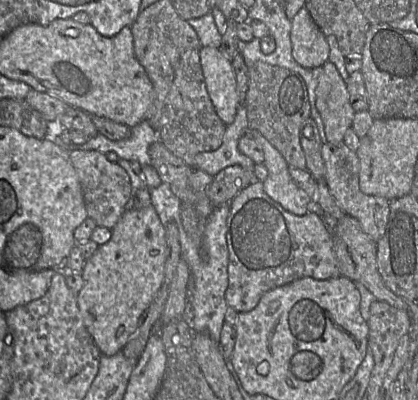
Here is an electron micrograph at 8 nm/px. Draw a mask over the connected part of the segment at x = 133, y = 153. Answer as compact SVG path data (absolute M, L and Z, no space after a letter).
M144 119L131 128L130 136L124 140L110 140L99 133L84 144L72 144L64 148L69 153L72 150L94 150L103 154L114 152L120 159L136 160L141 166L146 166L151 165L148 153L149 146L157 141L160 141L159 132L153 129L149 122Z

